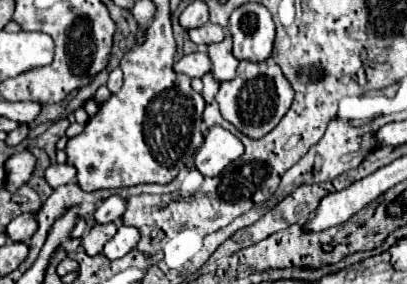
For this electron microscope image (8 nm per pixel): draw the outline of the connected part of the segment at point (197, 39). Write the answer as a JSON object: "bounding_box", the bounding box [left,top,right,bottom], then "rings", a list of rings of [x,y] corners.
{"bounding_box":[187,23,225,43],"rings":[[[207,23],[207,25],[203,25],[203,27],[195,27],[195,29],[189,29],[187,31],[189,33],[189,39],[193,41],[193,43],[219,43],[223,37],[225,37],[225,33],[223,33],[223,29],[219,27],[219,25],[213,25],[213,23]]]}

